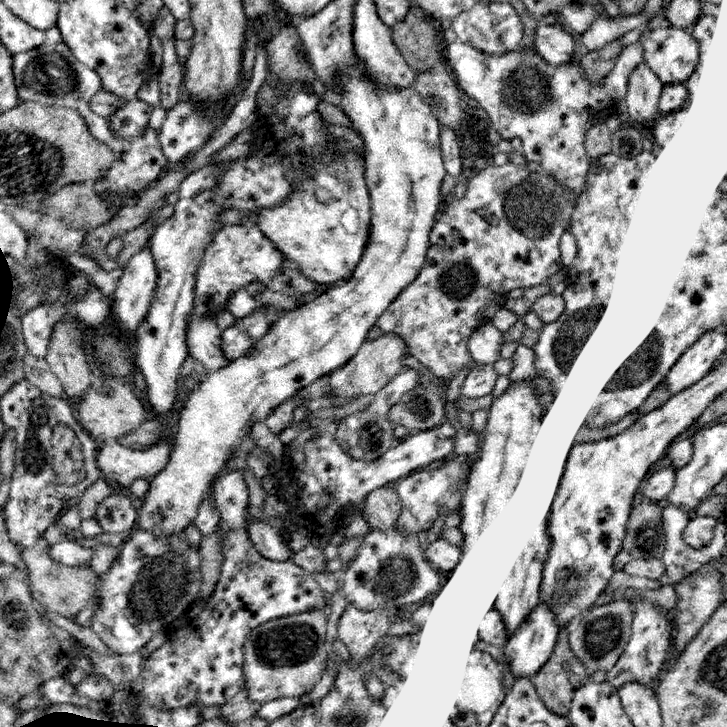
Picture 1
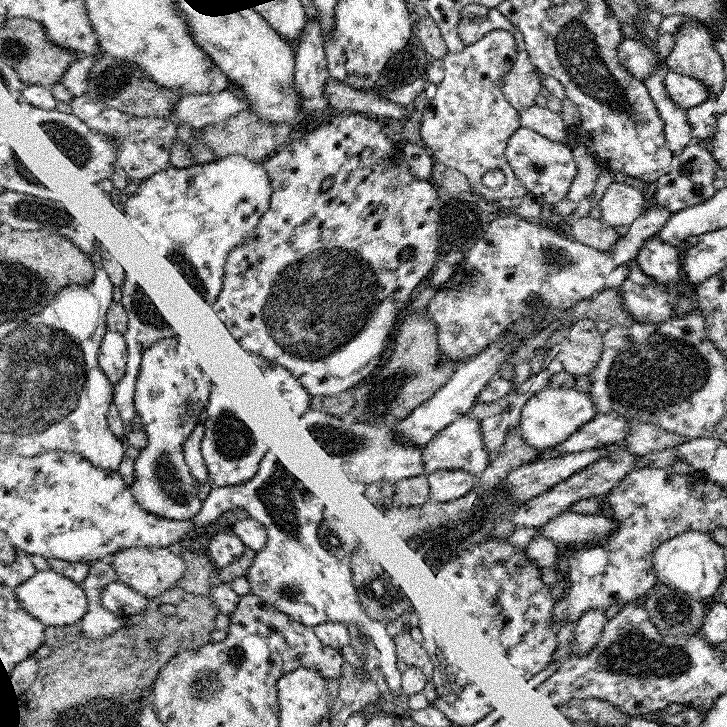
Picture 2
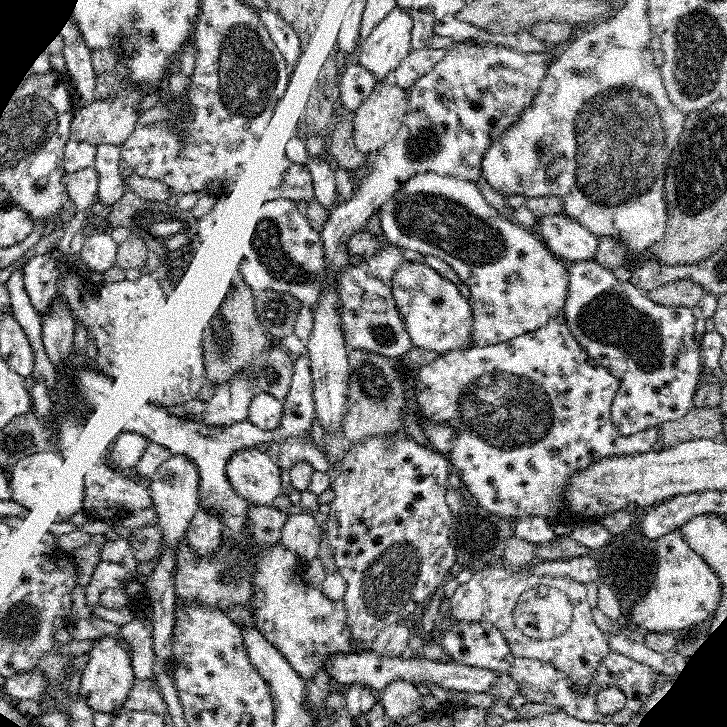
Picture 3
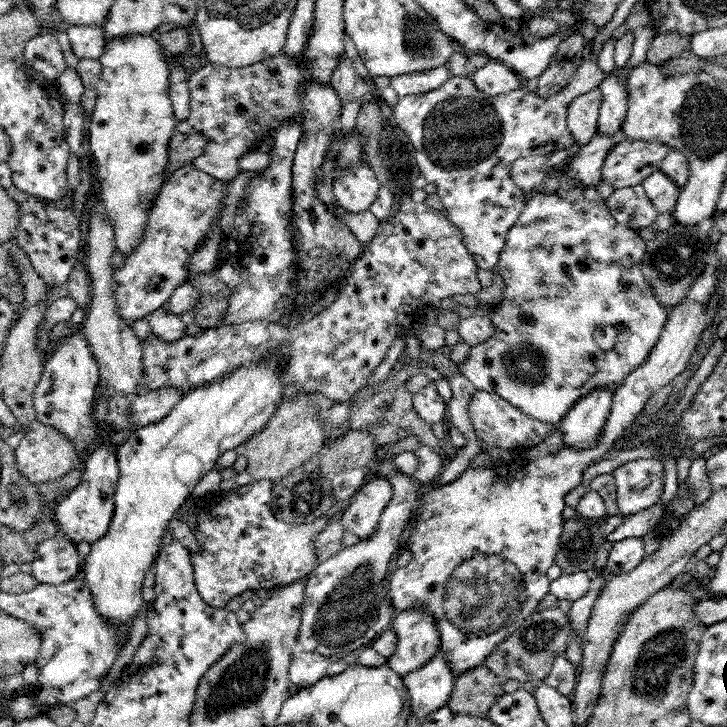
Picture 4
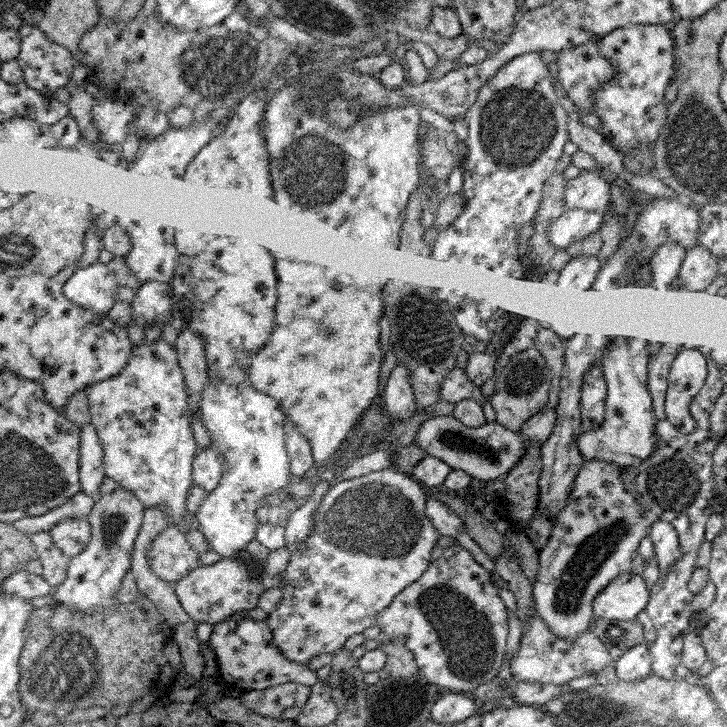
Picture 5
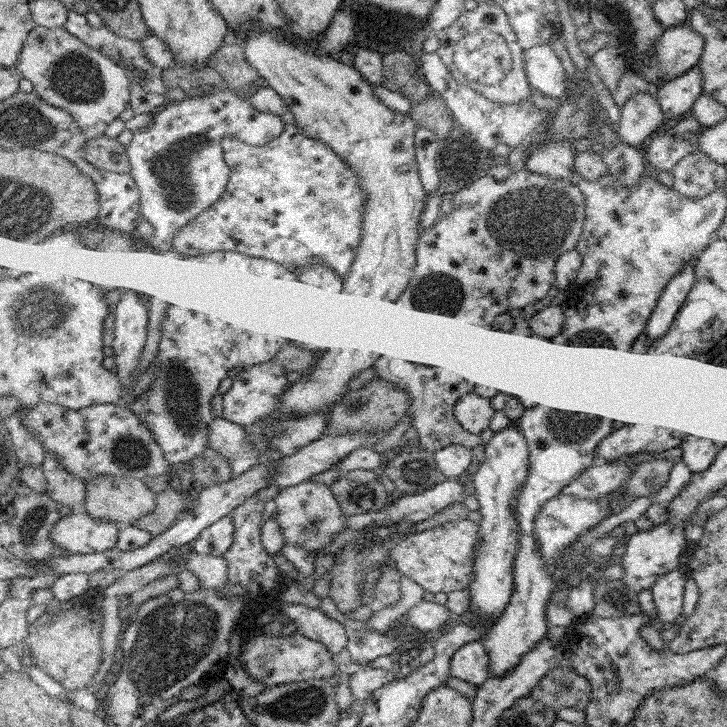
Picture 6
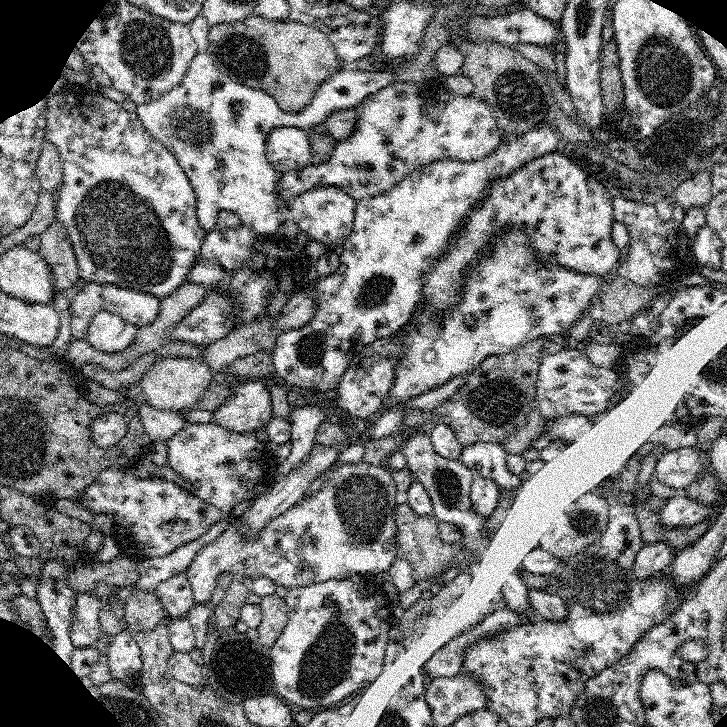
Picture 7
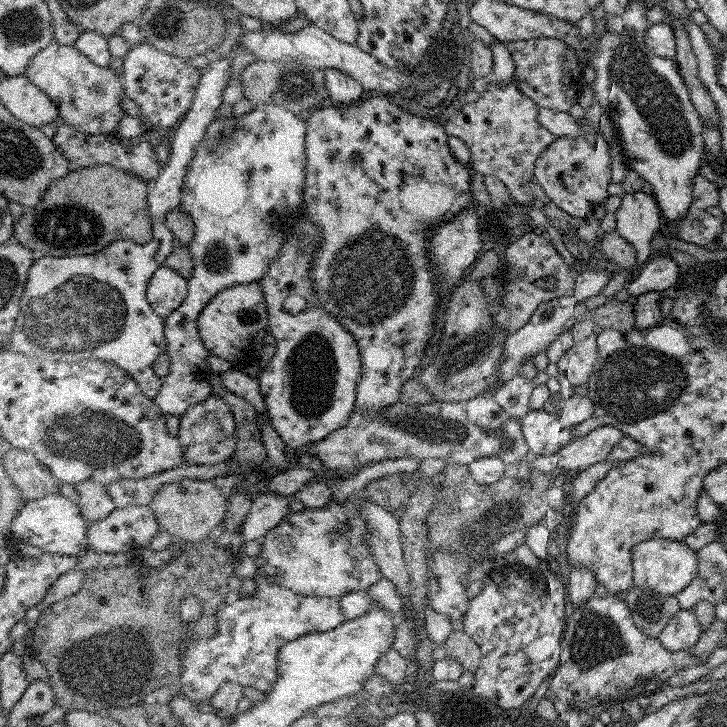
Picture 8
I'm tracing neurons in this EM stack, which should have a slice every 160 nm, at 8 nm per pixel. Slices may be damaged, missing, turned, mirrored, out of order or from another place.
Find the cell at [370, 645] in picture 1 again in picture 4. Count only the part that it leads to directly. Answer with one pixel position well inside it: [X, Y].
[307, 669]

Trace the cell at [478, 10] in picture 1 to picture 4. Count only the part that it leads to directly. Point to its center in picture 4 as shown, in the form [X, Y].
[423, 82]

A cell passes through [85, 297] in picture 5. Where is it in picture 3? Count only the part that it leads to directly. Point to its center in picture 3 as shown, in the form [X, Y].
[570, 243]

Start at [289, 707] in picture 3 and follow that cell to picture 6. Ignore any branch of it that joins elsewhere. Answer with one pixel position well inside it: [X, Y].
[671, 302]

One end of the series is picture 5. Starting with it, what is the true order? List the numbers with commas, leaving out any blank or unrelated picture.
5, 7, 8, 2, 3, 6, 1, 4

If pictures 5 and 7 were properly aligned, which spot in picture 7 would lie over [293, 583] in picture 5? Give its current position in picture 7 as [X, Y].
[263, 500]

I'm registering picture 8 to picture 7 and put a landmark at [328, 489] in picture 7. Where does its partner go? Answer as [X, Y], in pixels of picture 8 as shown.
[411, 525]

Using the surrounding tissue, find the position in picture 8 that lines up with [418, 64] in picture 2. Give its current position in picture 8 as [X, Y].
[454, 66]

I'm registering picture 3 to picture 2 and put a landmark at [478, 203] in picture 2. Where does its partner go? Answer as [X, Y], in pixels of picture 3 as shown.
[478, 558]

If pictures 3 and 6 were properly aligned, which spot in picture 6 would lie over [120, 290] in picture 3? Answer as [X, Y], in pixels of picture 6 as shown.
[432, 586]

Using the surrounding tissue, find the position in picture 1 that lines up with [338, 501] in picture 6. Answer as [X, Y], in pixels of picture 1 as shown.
[344, 437]

